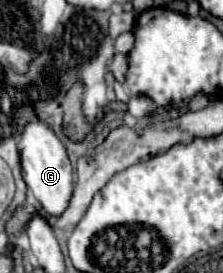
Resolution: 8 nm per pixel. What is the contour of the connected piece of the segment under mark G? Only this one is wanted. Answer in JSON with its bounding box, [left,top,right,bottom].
[18,119,74,217]

